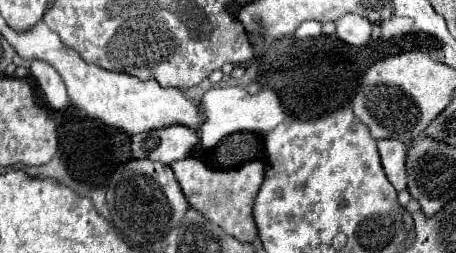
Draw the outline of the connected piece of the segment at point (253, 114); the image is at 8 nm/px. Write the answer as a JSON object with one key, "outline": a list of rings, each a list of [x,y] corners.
{"outline":[[[214,87],[202,97],[200,107],[206,115],[206,121],[200,127],[200,143],[206,149],[212,149],[220,139],[224,139],[232,133],[238,133],[238,131],[270,133],[286,117],[278,95],[270,87],[260,87],[260,91],[256,95],[250,95],[242,87]]]}

